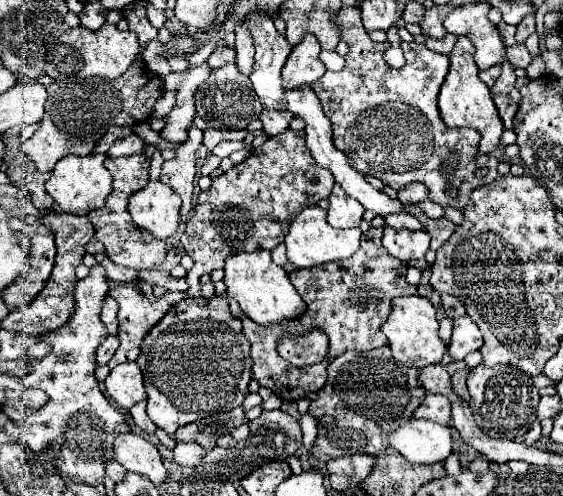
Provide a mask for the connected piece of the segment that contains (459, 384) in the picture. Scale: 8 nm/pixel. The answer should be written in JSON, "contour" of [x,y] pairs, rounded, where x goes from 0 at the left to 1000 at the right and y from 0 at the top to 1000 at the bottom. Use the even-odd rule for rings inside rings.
{"contour":[[[822,740],[822,744],[812,744],[812,752],[801,760],[805,780],[812,784],[812,792],[815,792],[826,808],[833,808],[833,792],[829,792],[829,760],[833,760],[833,752],[837,752],[837,744],[833,744],[833,740]]]}

